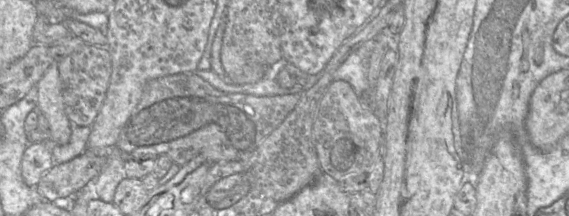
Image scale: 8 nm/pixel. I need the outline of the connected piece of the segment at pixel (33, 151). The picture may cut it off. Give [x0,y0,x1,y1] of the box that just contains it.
[21,141,54,187]

